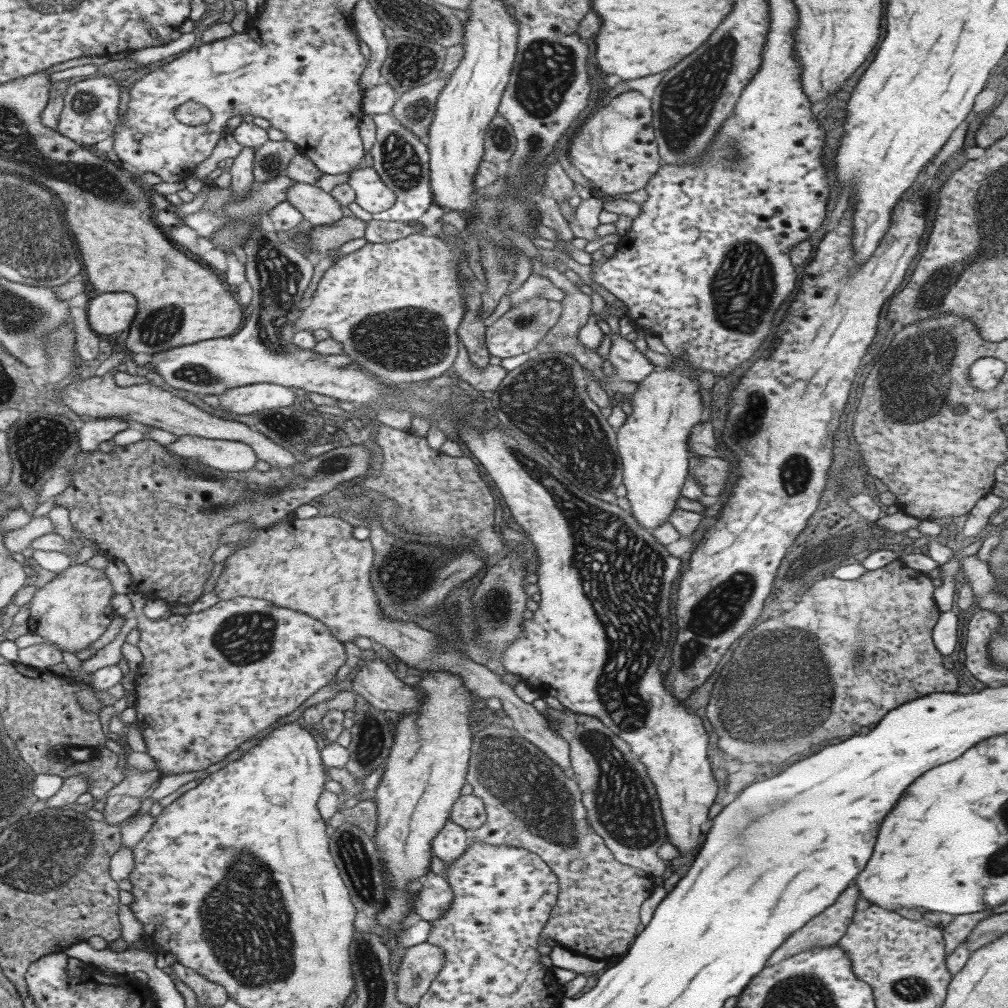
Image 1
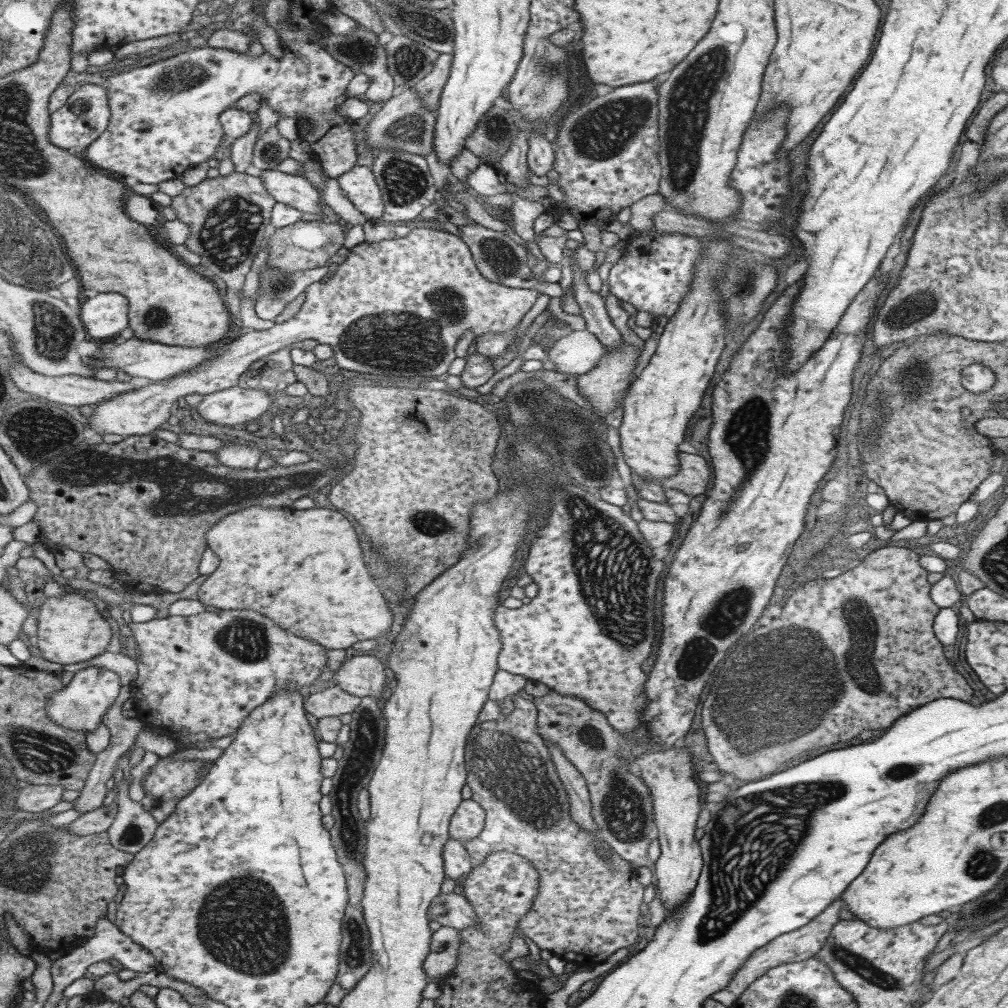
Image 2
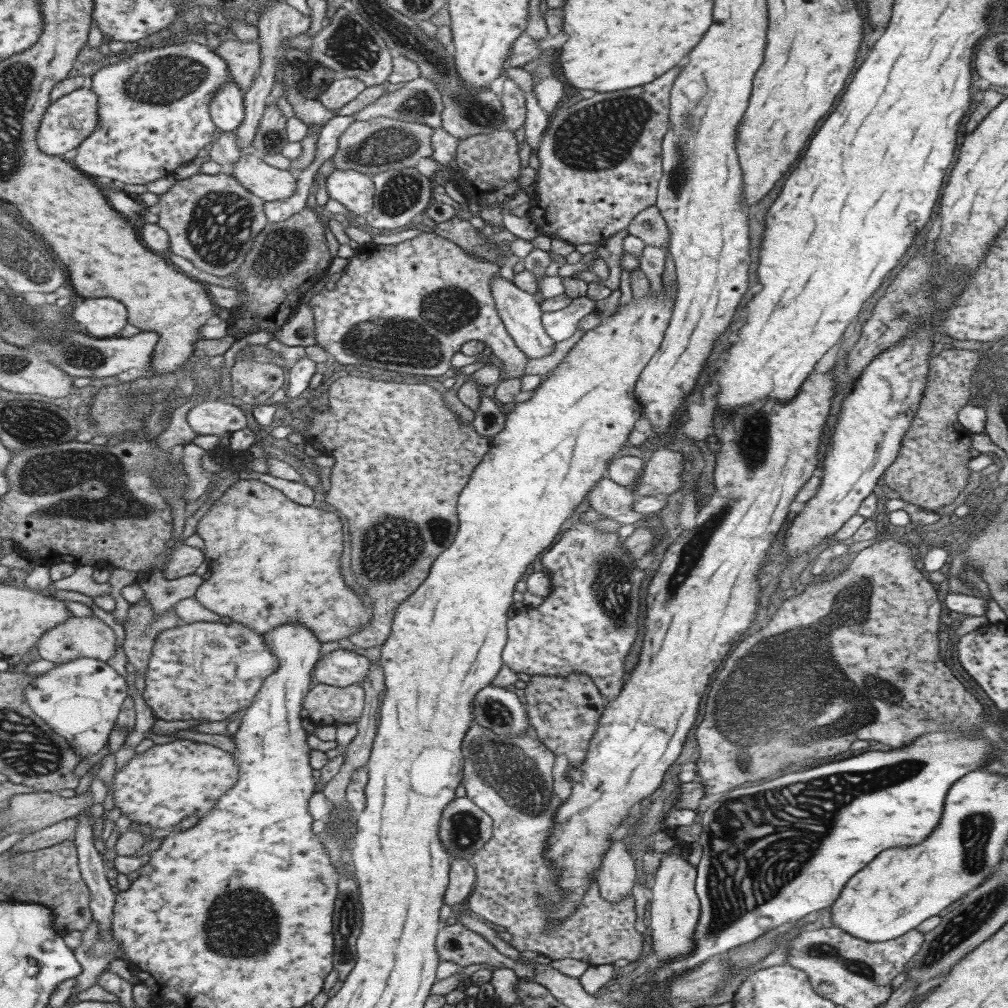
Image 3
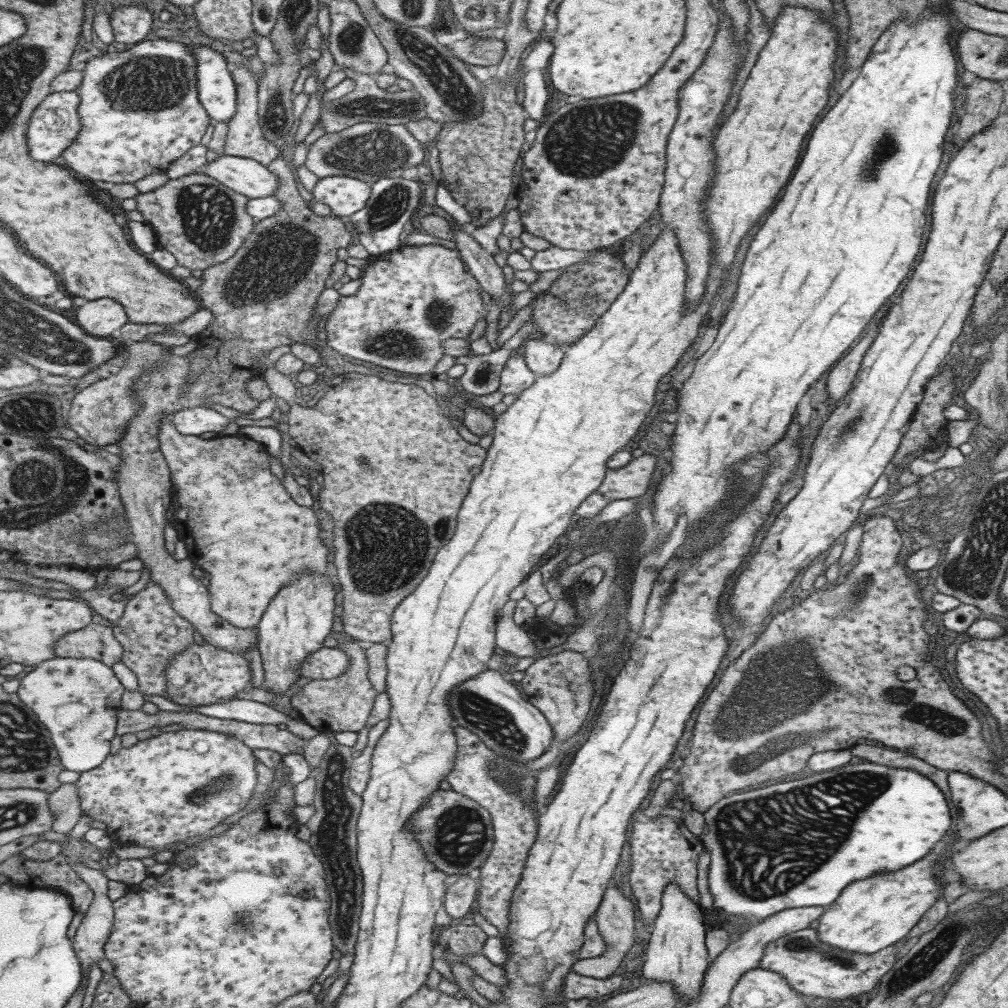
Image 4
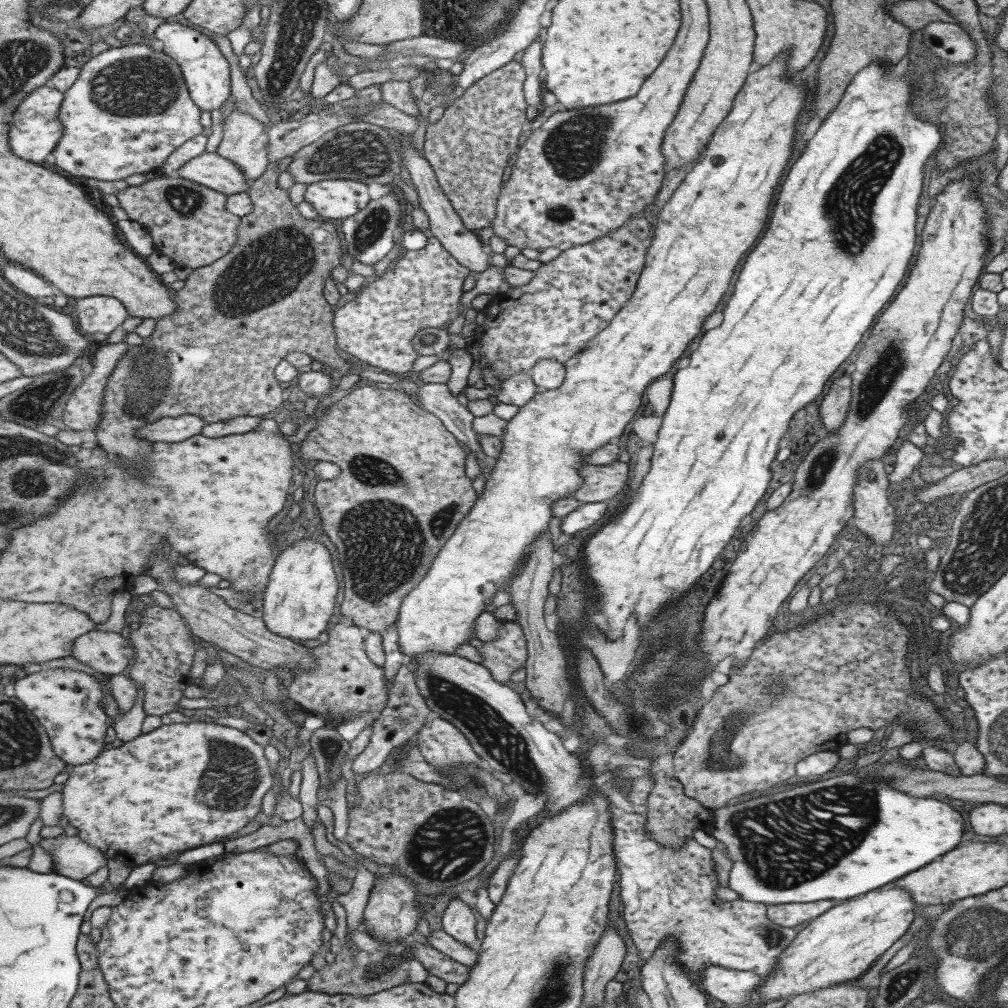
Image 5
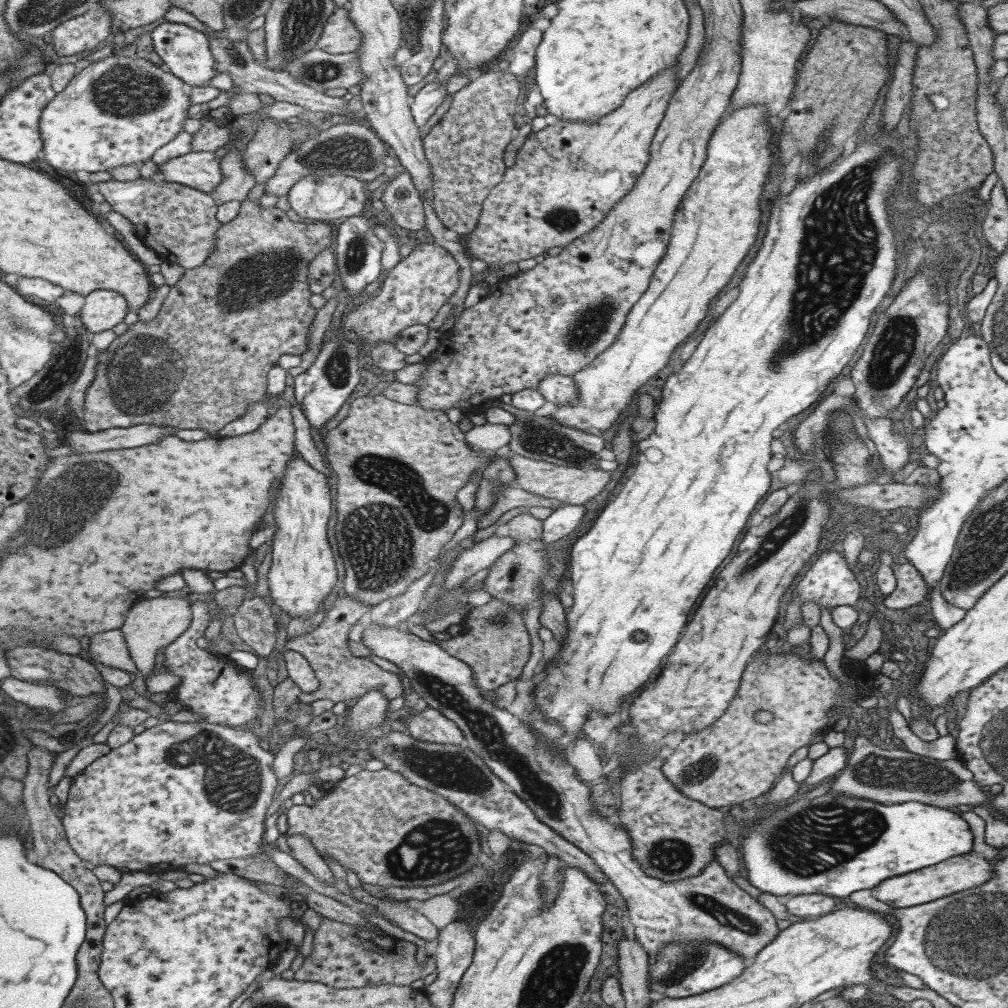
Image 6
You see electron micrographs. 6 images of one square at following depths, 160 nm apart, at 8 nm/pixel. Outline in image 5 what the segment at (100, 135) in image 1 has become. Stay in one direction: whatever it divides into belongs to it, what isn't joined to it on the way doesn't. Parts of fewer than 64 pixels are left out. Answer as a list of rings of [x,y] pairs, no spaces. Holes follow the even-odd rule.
[[[48,84],[35,89],[14,114],[13,124],[9,130],[10,148],[15,155],[33,163],[45,160],[45,156],[55,150],[63,134],[63,122],[60,118],[64,94],[54,90]]]

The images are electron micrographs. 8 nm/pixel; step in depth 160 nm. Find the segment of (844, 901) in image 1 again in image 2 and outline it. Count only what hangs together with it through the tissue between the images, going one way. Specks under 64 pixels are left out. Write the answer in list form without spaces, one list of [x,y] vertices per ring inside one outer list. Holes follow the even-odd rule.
[[[833,901],[822,913],[819,913],[807,924],[801,926],[801,928],[797,928],[797,930],[793,930],[790,933],[779,935],[773,938],[772,941],[767,942],[766,945],[761,946],[761,948],[751,953],[749,958],[743,961],[742,965],[732,974],[732,977],[728,980],[728,985],[710,996],[711,1000],[716,1000],[725,1007],[729,1007],[742,991],[745,990],[746,986],[751,984],[766,970],[783,963],[810,958],[812,954],[815,954],[815,951],[819,950],[819,947],[823,944],[831,927],[839,921],[839,908],[841,908],[841,901]]]

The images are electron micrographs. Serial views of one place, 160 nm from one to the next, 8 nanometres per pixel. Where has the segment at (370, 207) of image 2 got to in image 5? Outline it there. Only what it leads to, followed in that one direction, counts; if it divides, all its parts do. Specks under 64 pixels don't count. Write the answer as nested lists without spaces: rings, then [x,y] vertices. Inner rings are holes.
[[[320,180],[308,184],[303,200],[321,217],[343,221],[370,201],[367,185],[353,180]]]

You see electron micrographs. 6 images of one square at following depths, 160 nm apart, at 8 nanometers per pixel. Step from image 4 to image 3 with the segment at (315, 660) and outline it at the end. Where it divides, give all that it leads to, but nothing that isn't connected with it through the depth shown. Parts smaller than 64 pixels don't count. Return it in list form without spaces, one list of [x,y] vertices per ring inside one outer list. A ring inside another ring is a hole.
[[[337,649],[317,659],[313,676],[317,682],[334,687],[361,684],[369,665],[367,657],[349,649]]]

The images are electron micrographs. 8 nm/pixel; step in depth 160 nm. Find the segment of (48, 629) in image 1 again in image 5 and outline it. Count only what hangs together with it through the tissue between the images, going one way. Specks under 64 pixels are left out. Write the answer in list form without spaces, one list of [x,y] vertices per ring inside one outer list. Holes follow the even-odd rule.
[[[93,629],[73,641],[70,656],[98,673],[110,676],[126,673],[134,651],[124,633]]]

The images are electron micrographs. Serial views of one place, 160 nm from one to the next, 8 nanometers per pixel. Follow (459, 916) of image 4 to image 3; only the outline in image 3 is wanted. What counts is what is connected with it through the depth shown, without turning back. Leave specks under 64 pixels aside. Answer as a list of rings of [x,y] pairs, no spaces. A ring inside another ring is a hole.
[[[453,858],[448,868],[448,884],[442,901],[447,906],[457,906],[466,901],[474,884],[474,868],[464,858]]]

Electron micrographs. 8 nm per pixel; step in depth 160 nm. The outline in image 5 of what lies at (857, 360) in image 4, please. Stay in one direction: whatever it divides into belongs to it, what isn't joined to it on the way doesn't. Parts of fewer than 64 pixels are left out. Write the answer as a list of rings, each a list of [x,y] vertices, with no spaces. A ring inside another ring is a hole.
[[[844,371],[836,373],[835,379],[833,379],[831,385],[829,385],[829,391],[825,394],[823,400],[819,404],[818,414],[821,417],[826,432],[836,432],[843,424],[850,403],[850,384],[850,375],[845,375]]]

